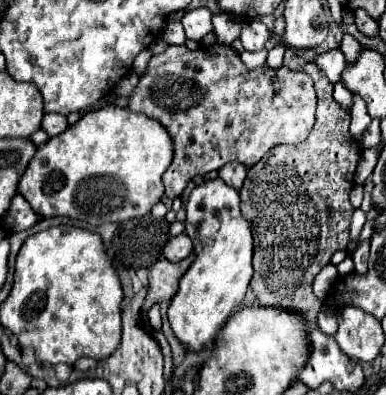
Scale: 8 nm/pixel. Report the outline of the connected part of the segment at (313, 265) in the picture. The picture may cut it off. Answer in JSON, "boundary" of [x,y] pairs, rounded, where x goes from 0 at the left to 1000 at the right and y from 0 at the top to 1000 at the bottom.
{"boundary":[[[754,122],[738,132],[733,167],[759,177],[785,177],[811,197],[826,248],[821,309],[790,359],[764,370],[707,370],[681,405],[671,405],[655,425],[640,430],[640,451],[624,476],[624,511],[630,511],[630,547],[650,562],[661,608],[661,643],[655,643],[661,694],[650,709],[650,734],[661,739],[671,775],[775,790],[801,825],[816,825],[837,765],[806,739],[806,714],[816,694],[852,668],[852,653],[873,633],[899,633],[904,623],[904,562],[915,547],[904,486],[915,476],[915,441],[935,400],[935,375],[920,370],[899,375],[909,294],[863,253],[863,213],[847,203],[847,192],[826,182],[811,157],[795,157],[780,142],[769,142],[769,132]]]}

